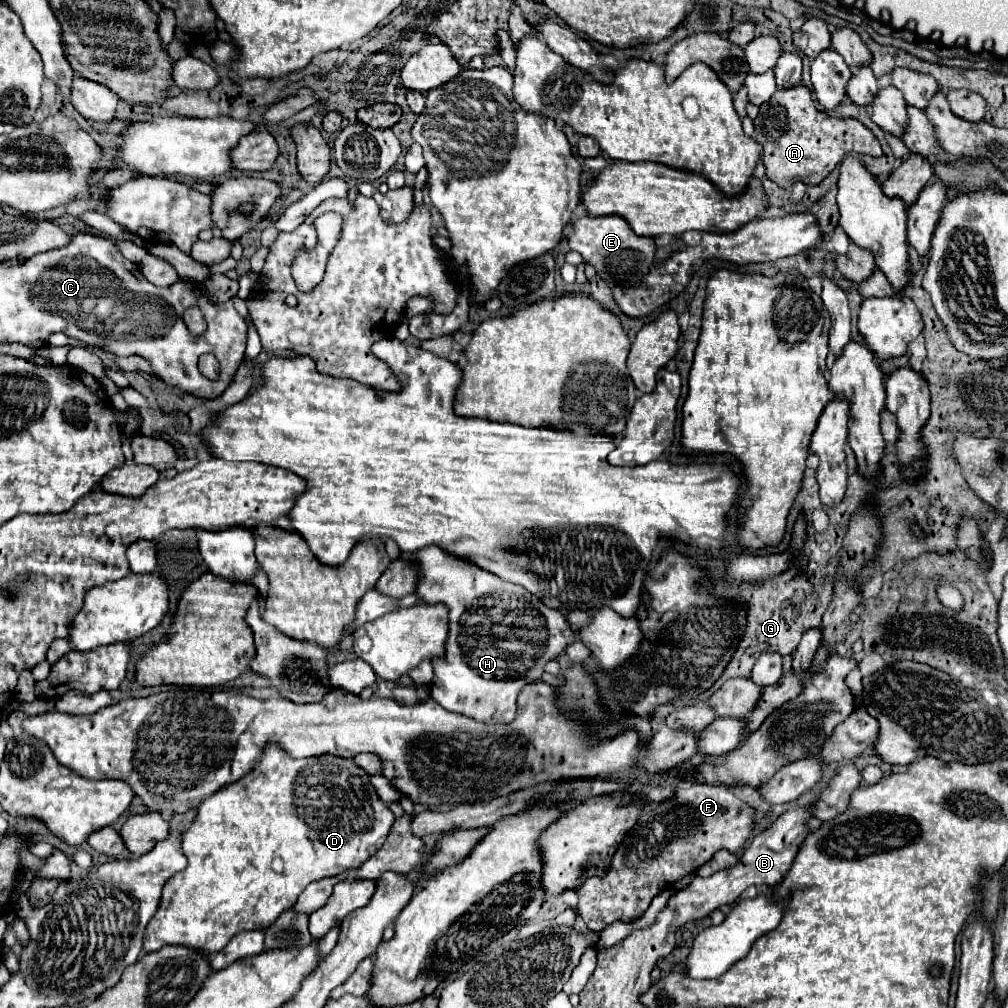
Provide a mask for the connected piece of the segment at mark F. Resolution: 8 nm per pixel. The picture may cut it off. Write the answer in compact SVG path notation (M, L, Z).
M688 785L676 789L676 797L656 803L652 805L652 809L644 809L636 827L624 837L620 849L616 851L608 873L604 877L588 879L580 889L576 889L578 915L592 931L602 931L612 921L632 921L640 917L660 891L668 889L672 881L692 875L700 865L710 861L716 851L720 849L728 849L732 853L740 851L754 829L754 815L756 811L748 803L738 799L730 787Z

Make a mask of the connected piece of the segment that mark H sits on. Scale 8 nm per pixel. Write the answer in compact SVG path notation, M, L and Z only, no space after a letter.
M436 545L402 555L420 563L422 579L418 583L416 595L428 605L444 603L450 609L446 657L432 661L436 677L430 685L430 697L436 699L442 707L464 713L482 723L510 723L516 715L518 693L526 685L540 681L544 665L554 657L564 655L566 647L578 639L578 631L572 629L564 613L548 609L536 595L526 591L522 585L514 585L496 577L494 573L486 573L486 569L480 569L478 565L472 565L462 557L452 557L452 553L444 553L444 549Z

